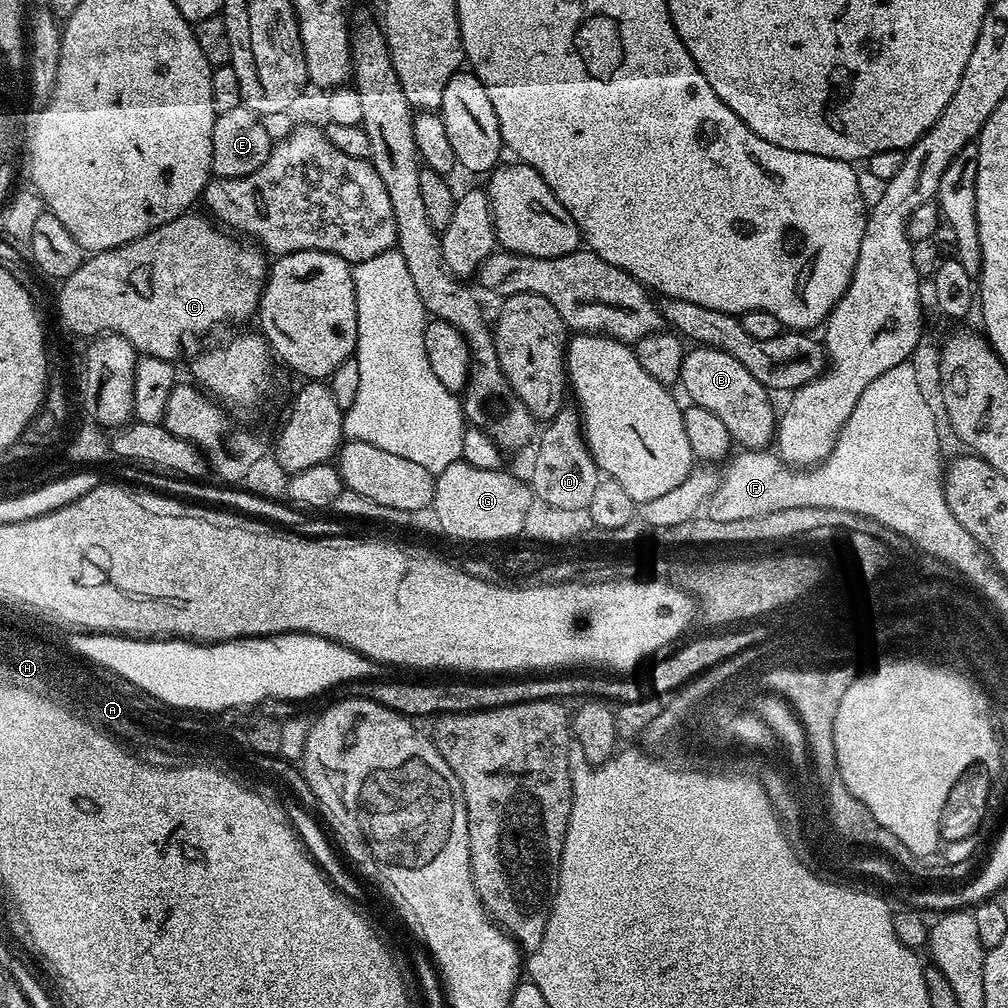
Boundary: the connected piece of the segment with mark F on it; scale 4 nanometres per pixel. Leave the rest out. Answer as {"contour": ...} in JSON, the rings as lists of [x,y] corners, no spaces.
{"contour":[[[905,362],[886,370],[866,390],[854,406],[854,410],[842,426],[830,454],[811,470],[795,470],[781,461],[770,459],[767,449],[745,449],[735,453],[729,459],[729,466],[722,474],[719,486],[705,505],[704,514],[710,520],[731,522],[768,515],[778,510],[790,510],[794,507],[812,507],[821,510],[833,508],[836,512],[853,512],[856,516],[869,516],[876,524],[905,536],[912,544],[920,547],[923,554],[941,560],[950,560],[958,568],[968,573],[970,560],[989,560],[990,557],[973,536],[954,518],[950,506],[944,497],[942,479],[942,445],[935,429],[937,413],[928,405],[924,392],[920,389],[920,380],[916,377],[915,363]]]}

